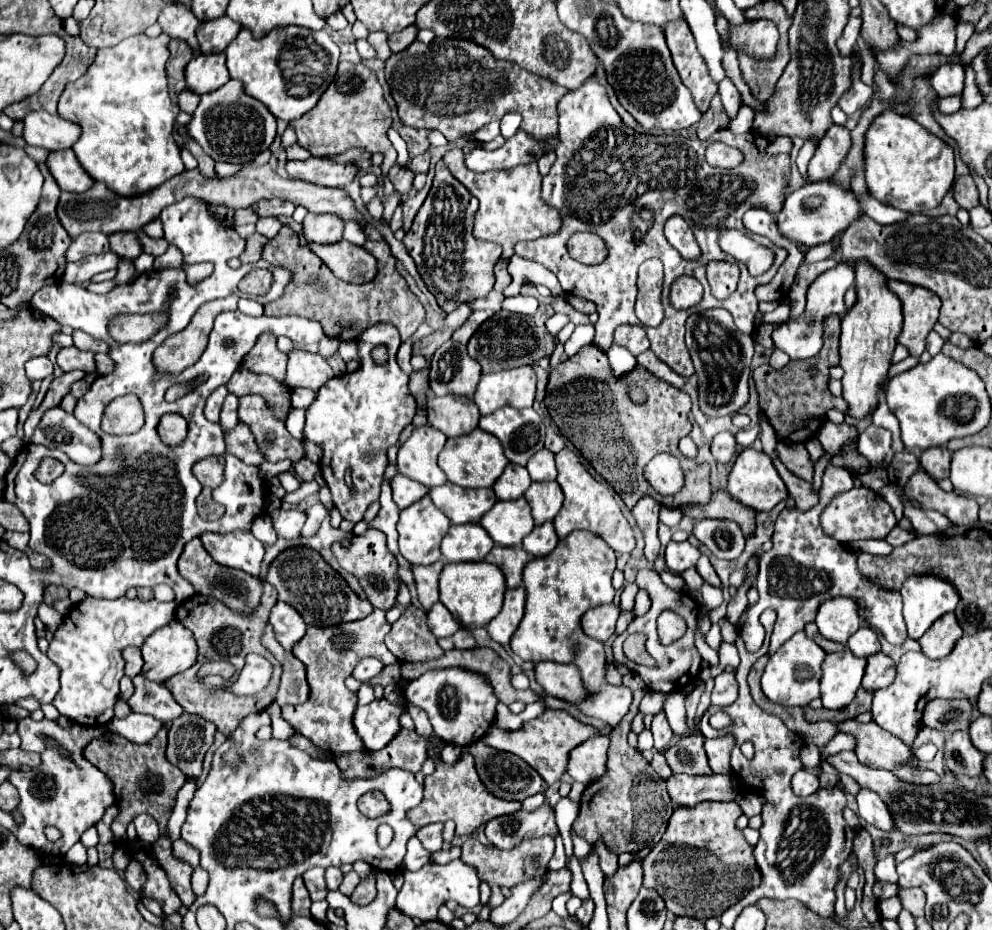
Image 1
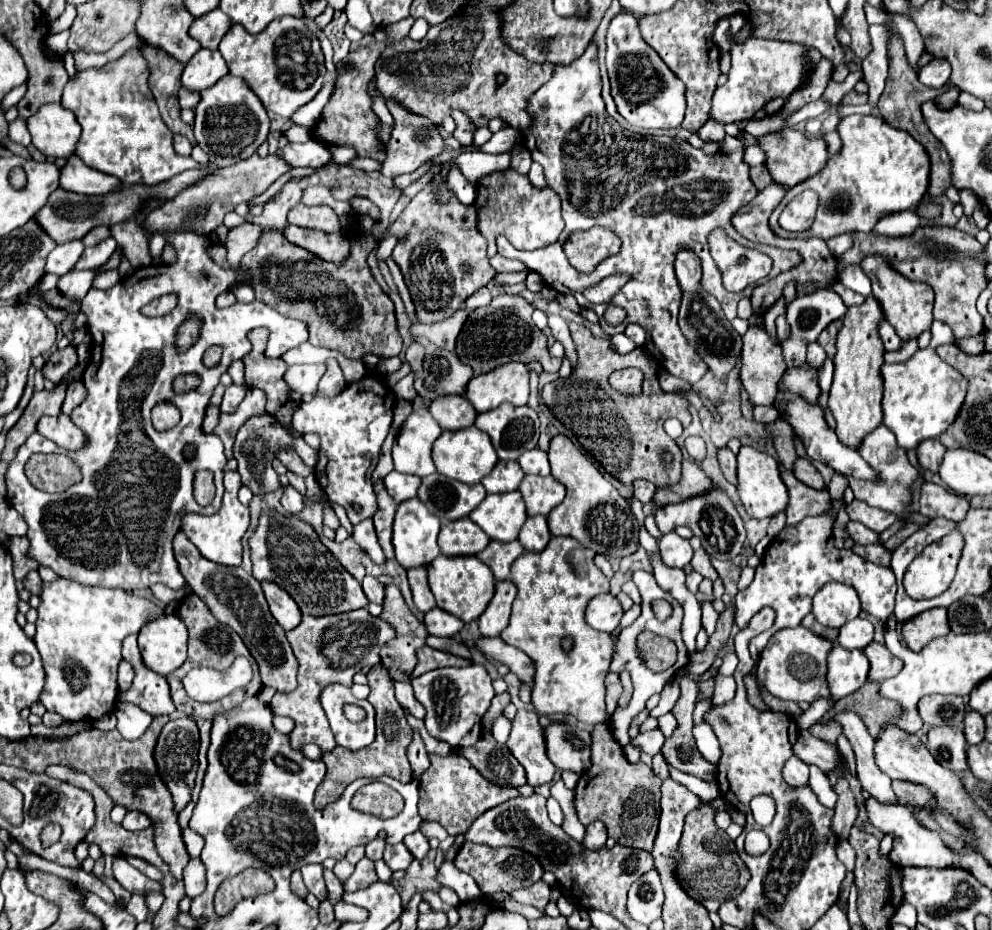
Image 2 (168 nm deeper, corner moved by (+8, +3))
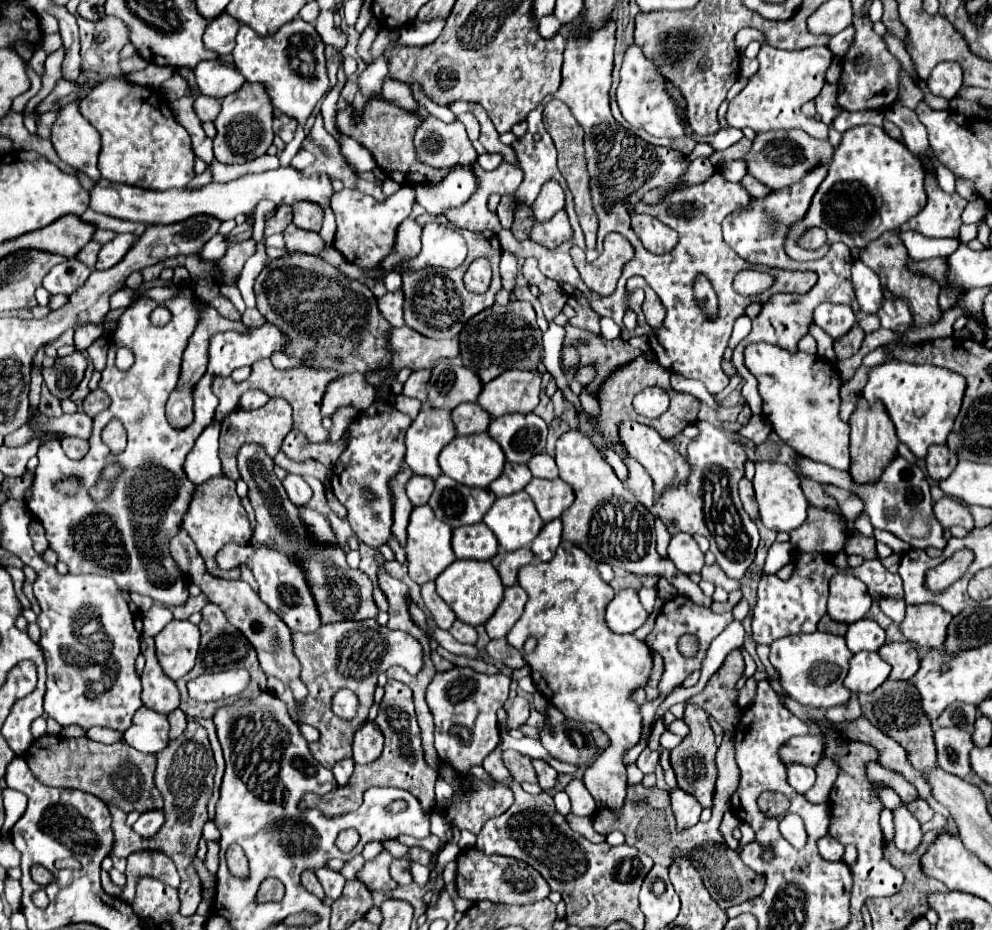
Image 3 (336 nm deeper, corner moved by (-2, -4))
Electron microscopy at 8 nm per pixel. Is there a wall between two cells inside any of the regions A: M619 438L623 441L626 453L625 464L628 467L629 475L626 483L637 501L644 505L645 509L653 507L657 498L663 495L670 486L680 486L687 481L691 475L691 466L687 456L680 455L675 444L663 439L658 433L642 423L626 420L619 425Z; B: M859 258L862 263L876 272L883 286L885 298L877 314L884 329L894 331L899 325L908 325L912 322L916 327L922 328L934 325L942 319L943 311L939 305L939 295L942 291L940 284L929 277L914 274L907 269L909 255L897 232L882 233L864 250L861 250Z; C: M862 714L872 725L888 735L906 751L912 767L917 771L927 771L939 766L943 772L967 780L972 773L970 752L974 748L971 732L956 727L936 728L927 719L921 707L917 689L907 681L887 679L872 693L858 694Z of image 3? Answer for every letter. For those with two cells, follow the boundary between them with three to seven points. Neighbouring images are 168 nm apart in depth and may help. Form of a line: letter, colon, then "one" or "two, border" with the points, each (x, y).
A: two, border (626, 456), (632, 457), (647, 472), (656, 498)
B: two, border (885, 298), (901, 299), (908, 306), (913, 321)
C: two, border (934, 728), (932, 736), (938, 765)

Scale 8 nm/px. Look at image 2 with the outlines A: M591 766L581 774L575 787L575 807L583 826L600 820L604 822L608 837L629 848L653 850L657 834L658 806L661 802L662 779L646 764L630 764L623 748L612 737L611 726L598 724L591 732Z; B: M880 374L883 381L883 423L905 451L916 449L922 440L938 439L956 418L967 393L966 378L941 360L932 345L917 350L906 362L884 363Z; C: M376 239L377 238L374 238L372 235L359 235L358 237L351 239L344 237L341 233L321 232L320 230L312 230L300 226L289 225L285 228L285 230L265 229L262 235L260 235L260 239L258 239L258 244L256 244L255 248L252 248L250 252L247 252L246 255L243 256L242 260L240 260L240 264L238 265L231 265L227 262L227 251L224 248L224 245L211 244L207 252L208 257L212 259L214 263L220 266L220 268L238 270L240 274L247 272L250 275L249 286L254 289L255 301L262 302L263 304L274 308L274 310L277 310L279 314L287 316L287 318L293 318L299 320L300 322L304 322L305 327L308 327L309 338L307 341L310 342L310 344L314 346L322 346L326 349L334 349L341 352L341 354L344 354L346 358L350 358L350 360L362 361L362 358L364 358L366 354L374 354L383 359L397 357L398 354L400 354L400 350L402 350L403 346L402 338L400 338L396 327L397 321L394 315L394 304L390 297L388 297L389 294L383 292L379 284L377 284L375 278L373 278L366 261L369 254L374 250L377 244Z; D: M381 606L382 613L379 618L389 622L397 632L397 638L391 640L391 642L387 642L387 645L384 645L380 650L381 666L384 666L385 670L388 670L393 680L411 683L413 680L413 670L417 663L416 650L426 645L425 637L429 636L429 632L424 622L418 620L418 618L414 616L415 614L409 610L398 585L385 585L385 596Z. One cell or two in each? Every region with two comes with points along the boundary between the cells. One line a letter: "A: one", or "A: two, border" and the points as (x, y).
A: one
B: one
C: two, border (283, 230), (282, 234), (291, 243), (333, 262), (341, 262), (350, 252), (350, 238)
D: one

